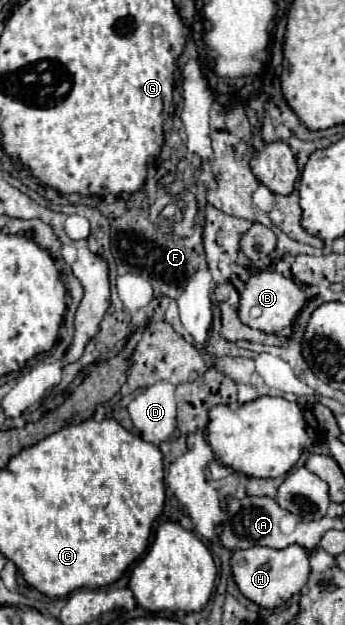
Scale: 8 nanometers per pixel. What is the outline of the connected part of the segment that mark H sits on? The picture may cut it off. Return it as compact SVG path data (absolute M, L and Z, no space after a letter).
M292 544L284 550L274 550L266 546L252 546L246 550L236 550L232 552L230 558L232 566L232 576L240 588L240 592L256 602L262 608L278 608L284 602L288 602L292 596L300 594L300 590L306 586L308 576L310 576L310 556L304 546Z

